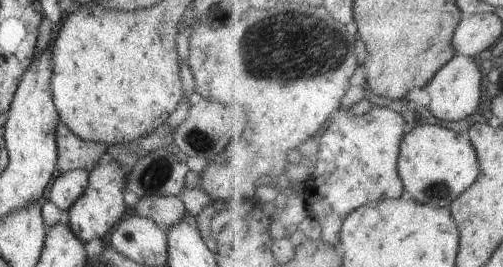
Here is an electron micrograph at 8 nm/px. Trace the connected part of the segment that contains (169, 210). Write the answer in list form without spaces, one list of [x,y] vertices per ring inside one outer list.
[[[179,196],[141,197],[135,207],[131,209],[136,211],[137,216],[152,219],[166,229],[179,223],[185,217],[185,213],[188,213]]]

